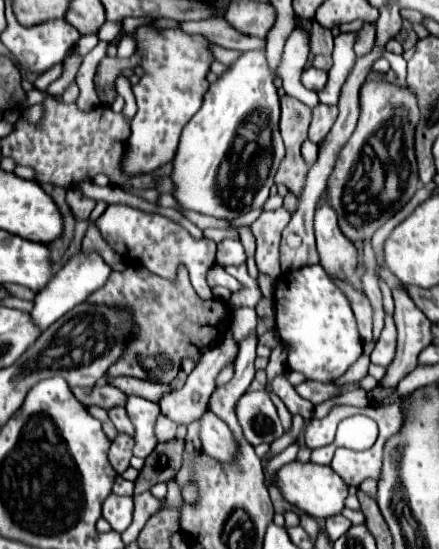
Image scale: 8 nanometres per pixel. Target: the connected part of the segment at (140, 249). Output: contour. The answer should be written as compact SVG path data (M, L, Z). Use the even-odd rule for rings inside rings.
M110 204L106 212L96 220L96 228L100 230L102 238L112 246L116 254L120 254L126 262L138 264L148 268L150 272L162 276L162 278L174 278L178 264L184 264L190 272L190 282L196 290L196 294L202 300L212 298L212 292L206 284L206 272L216 262L216 242L212 240L194 240L188 230L184 230L180 224L160 216L160 214L146 214L142 210L122 206L122 204Z

